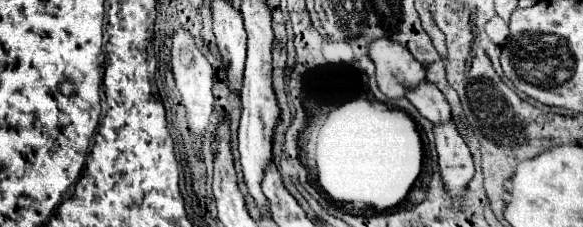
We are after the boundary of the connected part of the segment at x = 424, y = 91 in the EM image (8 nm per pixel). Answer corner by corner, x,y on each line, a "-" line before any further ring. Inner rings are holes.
425,82
423,86
411,90
407,94
407,100
431,124
439,124
439,122
449,122
451,120
451,110
449,110
449,104
447,104
445,96
431,82

